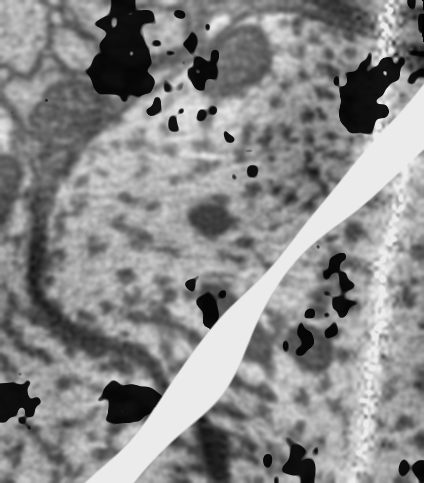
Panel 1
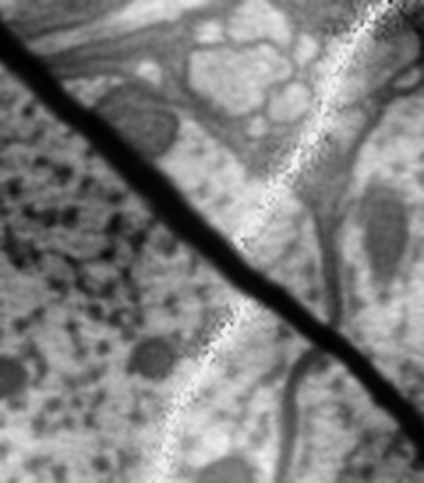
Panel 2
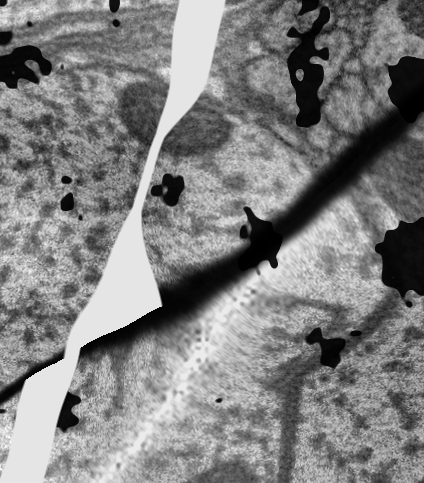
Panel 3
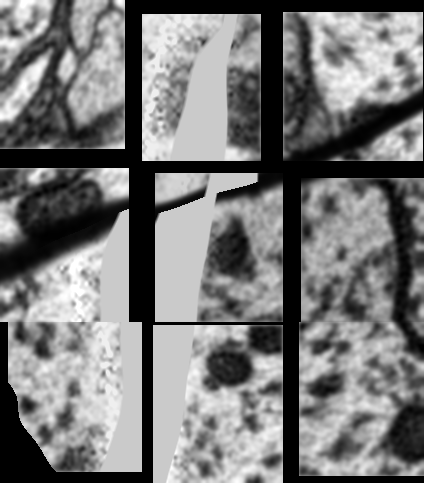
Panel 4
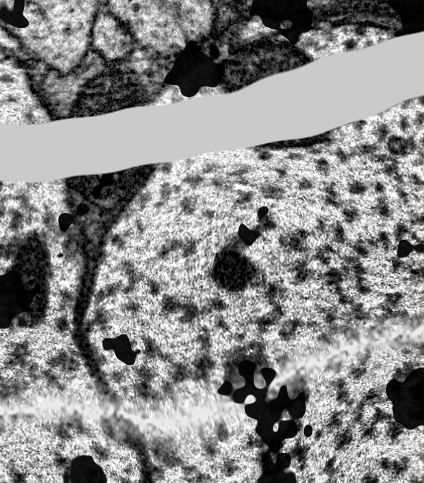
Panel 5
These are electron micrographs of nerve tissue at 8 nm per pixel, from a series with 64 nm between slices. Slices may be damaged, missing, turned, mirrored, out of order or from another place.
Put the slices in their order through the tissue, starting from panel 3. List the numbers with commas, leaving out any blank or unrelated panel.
3, 1, 4, 2, 5

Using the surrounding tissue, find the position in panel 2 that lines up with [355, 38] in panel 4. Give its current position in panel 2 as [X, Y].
[406, 127]

